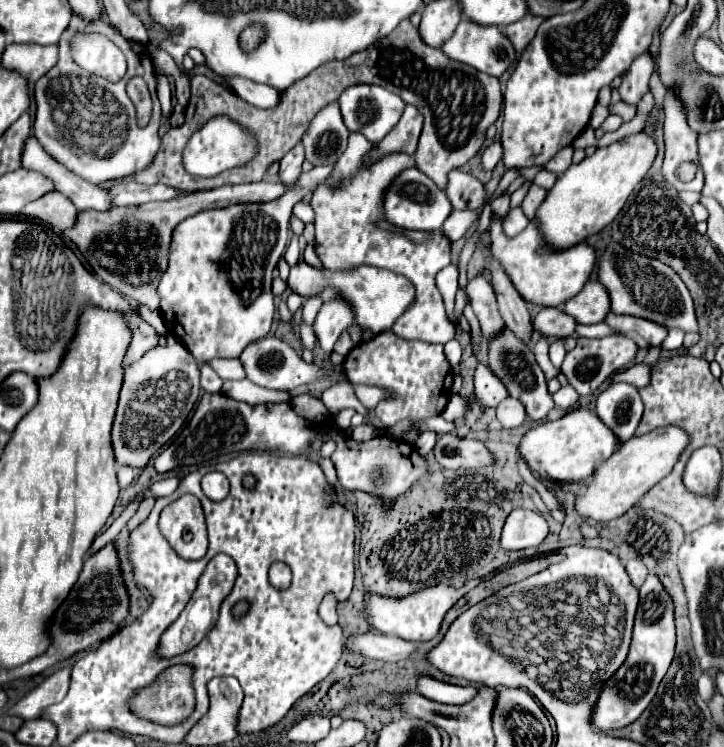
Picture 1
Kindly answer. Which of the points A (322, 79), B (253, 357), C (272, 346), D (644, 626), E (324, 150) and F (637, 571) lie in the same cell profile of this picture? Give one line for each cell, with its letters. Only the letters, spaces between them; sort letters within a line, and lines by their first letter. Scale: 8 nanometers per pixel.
A
B C
D
E
F

